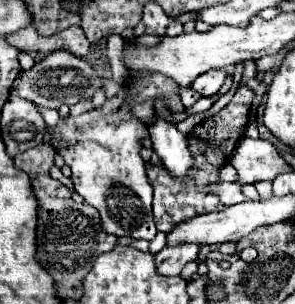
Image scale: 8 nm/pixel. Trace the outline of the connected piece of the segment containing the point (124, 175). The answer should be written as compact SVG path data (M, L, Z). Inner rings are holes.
M138 74L142 76L138 84L128 88L124 86L124 90L114 100L108 100L102 108L82 116L64 116L50 132L60 136L60 140L52 142L52 146L72 168L74 190L100 212L104 230L114 236L152 240L158 232L152 218L152 186L146 180L144 160L140 158L140 140L148 136L148 128L132 116L130 106L134 102L156 98L164 100L170 112L184 112L184 106L176 94L176 88L180 88L176 82L160 74ZM128 94L136 94L132 102L126 102Z

